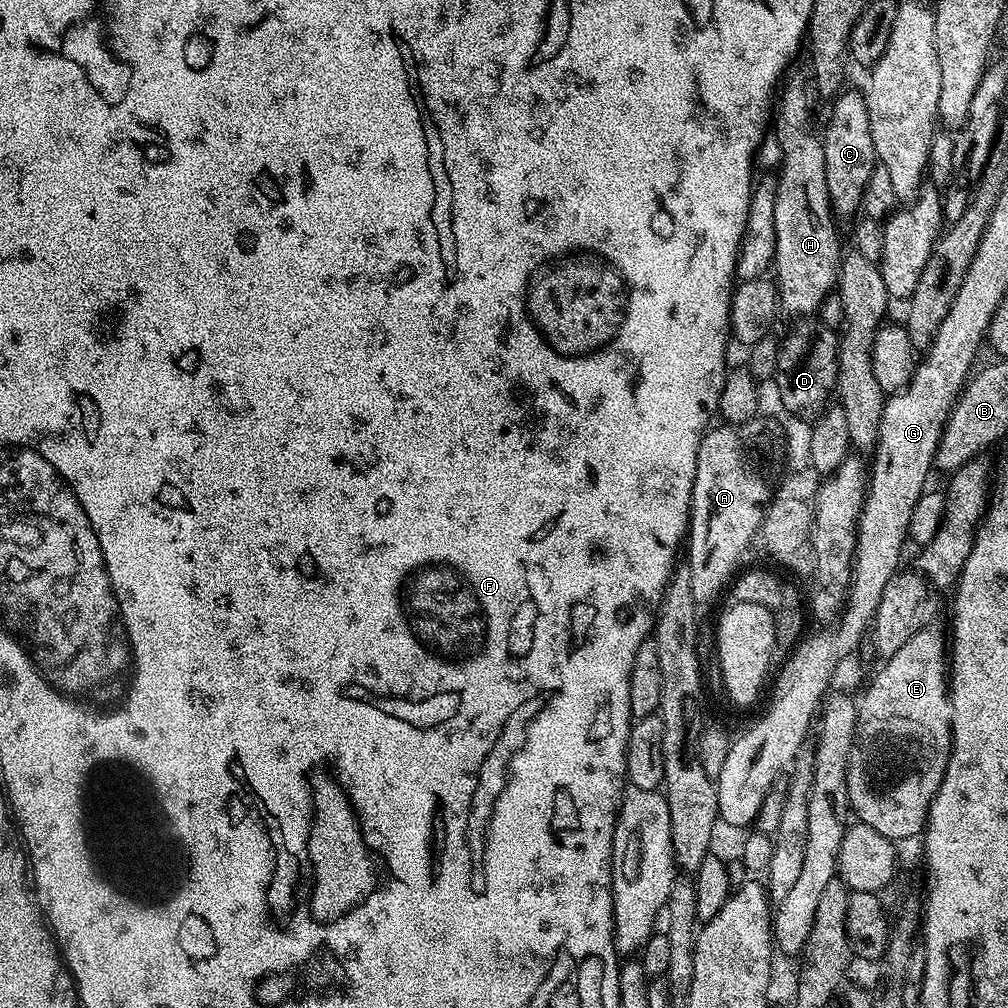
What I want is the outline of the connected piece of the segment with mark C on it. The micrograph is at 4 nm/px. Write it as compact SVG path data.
M841 91L831 101L832 113L828 125L822 131L822 143L826 154L826 186L832 199L832 210L837 217L855 217L860 212L862 194L870 174L878 166L874 141L870 134L870 114L867 113L865 93Z

